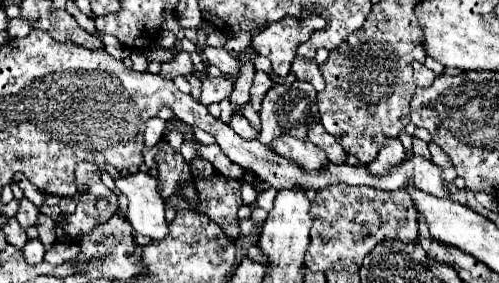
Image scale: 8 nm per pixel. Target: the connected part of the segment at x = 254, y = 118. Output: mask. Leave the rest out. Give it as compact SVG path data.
M246 104L246 106L238 106L238 108L236 108L236 112L238 112L240 116L244 116L244 118L246 118L246 120L252 124L252 128L254 128L254 130L258 130L258 132L262 130L260 114L258 114L258 112L256 112L256 110L254 110L250 104Z

